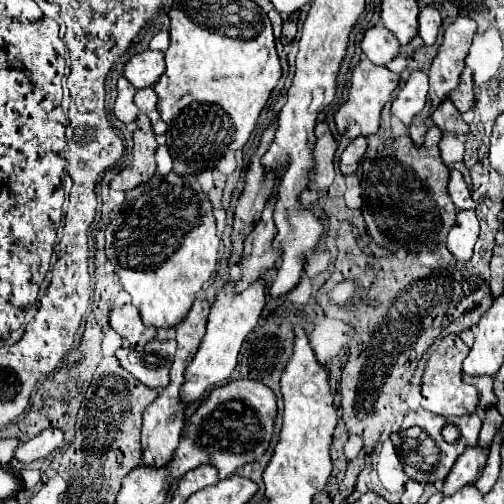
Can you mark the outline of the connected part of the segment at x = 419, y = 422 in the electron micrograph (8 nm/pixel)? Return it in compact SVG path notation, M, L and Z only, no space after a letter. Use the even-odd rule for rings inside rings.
M417 409L417 411L411 411L403 423L401 423L401 429L397 433L391 435L393 443L395 443L395 451L399 455L399 461L403 465L403 471L419 481L419 483L435 483L439 479L445 479L447 473L451 471L453 463L457 461L457 457L467 449L471 447L471 443L477 443L479 439L479 431L481 431L481 419L477 413L471 413L471 415L461 415L461 417L443 417L443 415L435 415L435 413L429 413L425 409ZM445 425L455 425L457 431L459 431L459 437L455 443L447 443L441 435L443 427Z

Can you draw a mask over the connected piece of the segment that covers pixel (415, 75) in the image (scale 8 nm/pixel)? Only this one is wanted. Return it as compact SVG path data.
M417 67L411 71L409 79L397 93L397 99L393 101L393 115L399 117L405 125L413 121L413 117L423 109L427 97L427 71Z

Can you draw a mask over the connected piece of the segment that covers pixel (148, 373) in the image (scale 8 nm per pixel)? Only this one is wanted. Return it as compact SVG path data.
M149 341L143 351L121 347L115 357L119 365L129 371L137 381L151 389L161 389L169 383L169 367L173 363L175 341Z

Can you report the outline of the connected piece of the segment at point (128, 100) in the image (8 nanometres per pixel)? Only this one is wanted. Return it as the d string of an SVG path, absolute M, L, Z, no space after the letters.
M119 77L119 81L117 81L117 101L115 101L115 107L113 107L113 111L115 111L115 117L121 121L121 123L125 123L125 125L129 125L129 123L133 123L135 121L135 117L137 117L137 107L135 107L135 103L133 103L133 95L135 95L135 87L131 87L131 83L127 83L127 79L123 79L123 77Z

